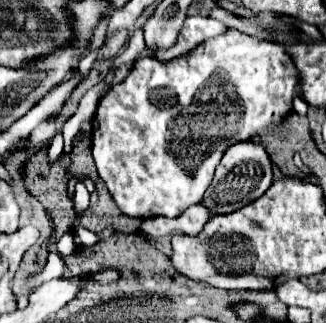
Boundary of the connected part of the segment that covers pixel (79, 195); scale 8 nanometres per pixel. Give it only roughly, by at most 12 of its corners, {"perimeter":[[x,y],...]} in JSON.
{"perimeter":[[79,182],[75,187],[76,210],[88,208],[88,190]]}

